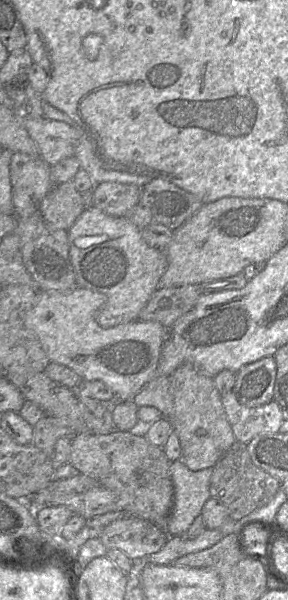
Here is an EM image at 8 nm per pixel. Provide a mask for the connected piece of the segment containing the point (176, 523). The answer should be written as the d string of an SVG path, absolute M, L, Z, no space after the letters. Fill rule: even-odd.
M181 460L170 463L174 487L172 509L165 519L164 531L170 537L182 536L201 514L209 492L213 468L191 471Z

